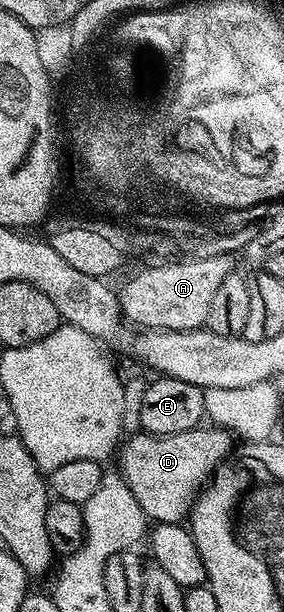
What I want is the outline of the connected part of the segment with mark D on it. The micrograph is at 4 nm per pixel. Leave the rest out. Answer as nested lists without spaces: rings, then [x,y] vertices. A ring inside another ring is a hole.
[[[203,424],[179,434],[159,436],[145,432],[137,433],[131,438],[129,435],[121,443],[116,454],[117,469],[128,484],[128,488],[132,488],[136,504],[140,504],[140,508],[151,523],[185,523],[195,498],[209,482],[214,469],[231,453],[230,431],[222,430],[213,424]]]

